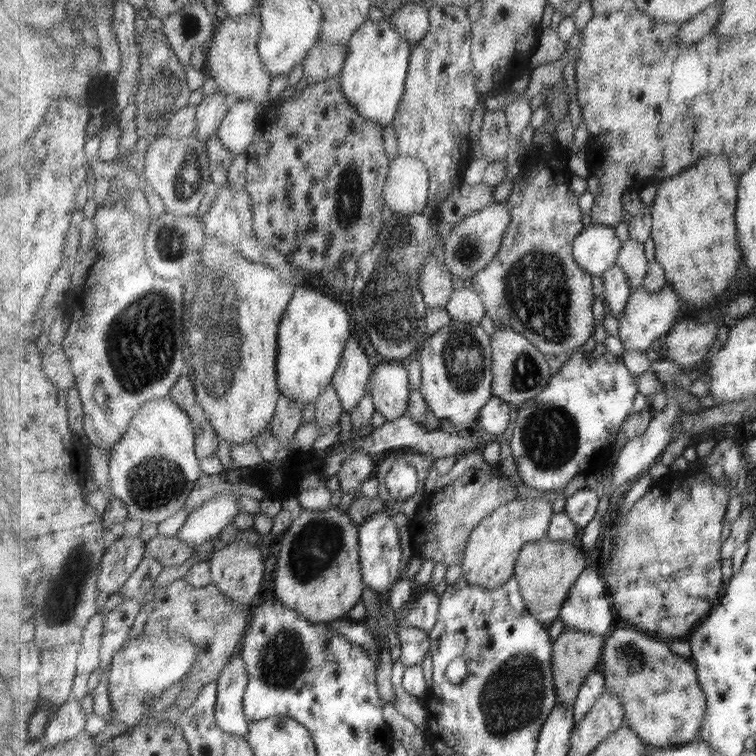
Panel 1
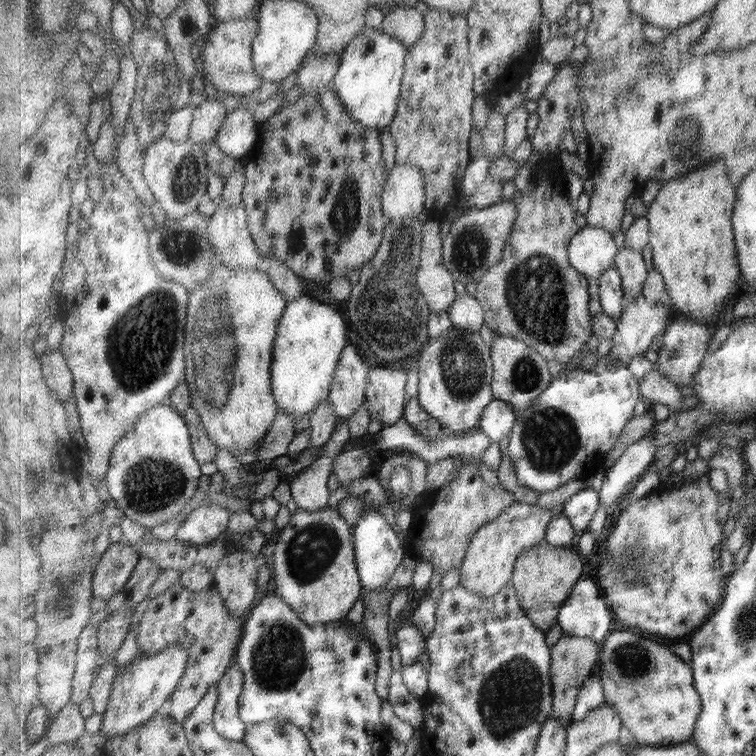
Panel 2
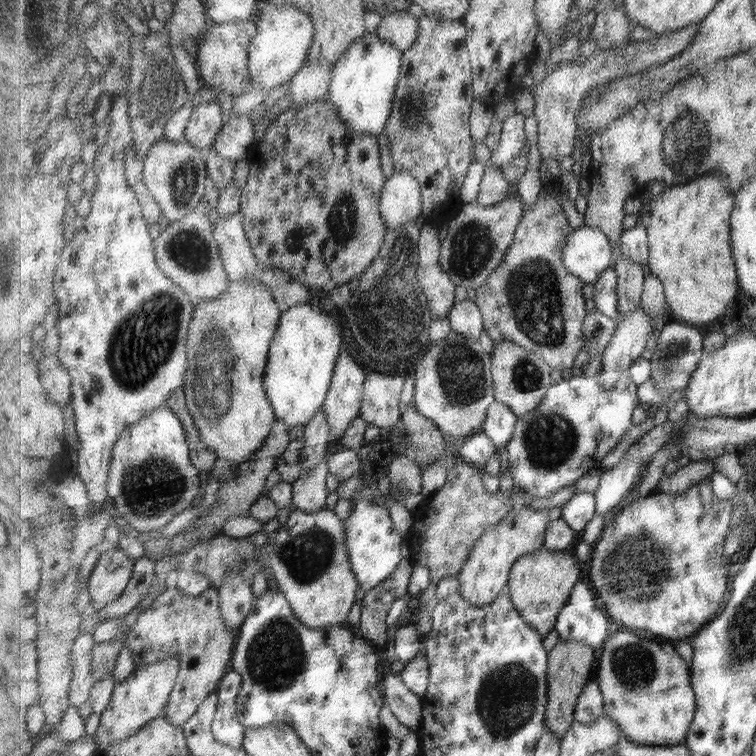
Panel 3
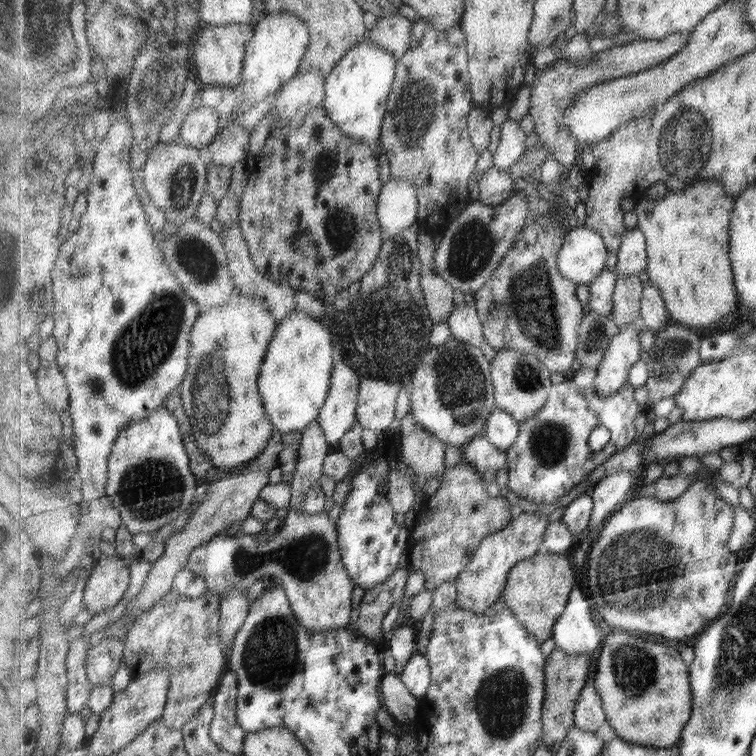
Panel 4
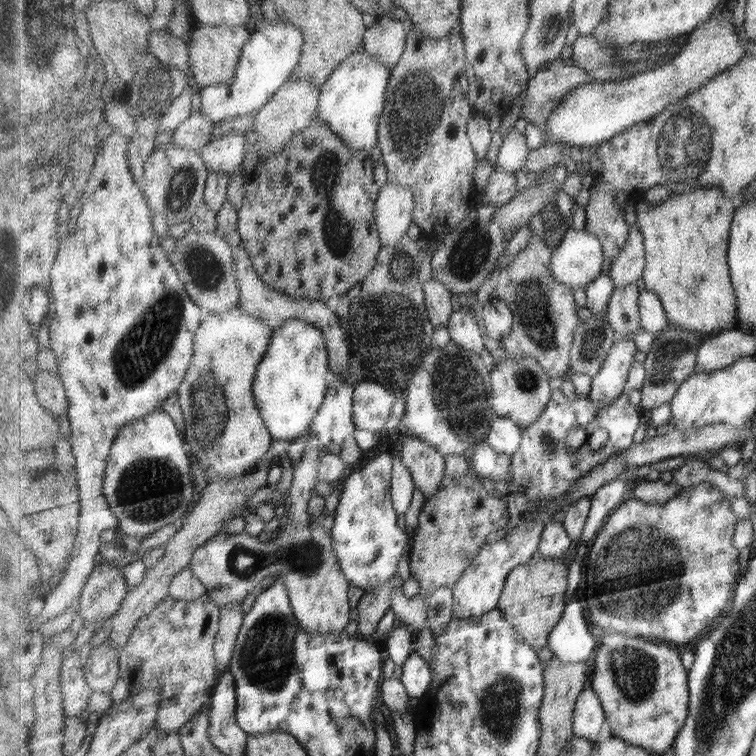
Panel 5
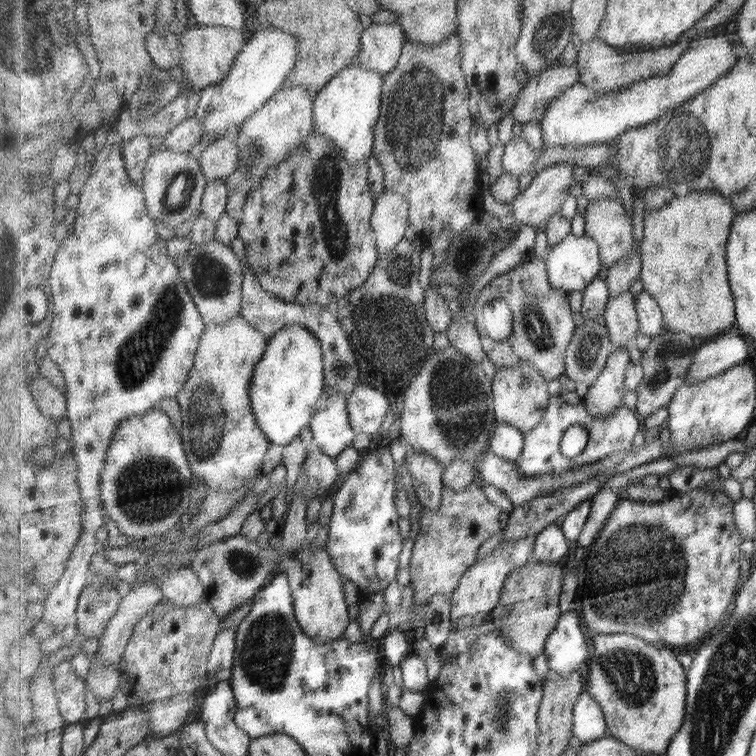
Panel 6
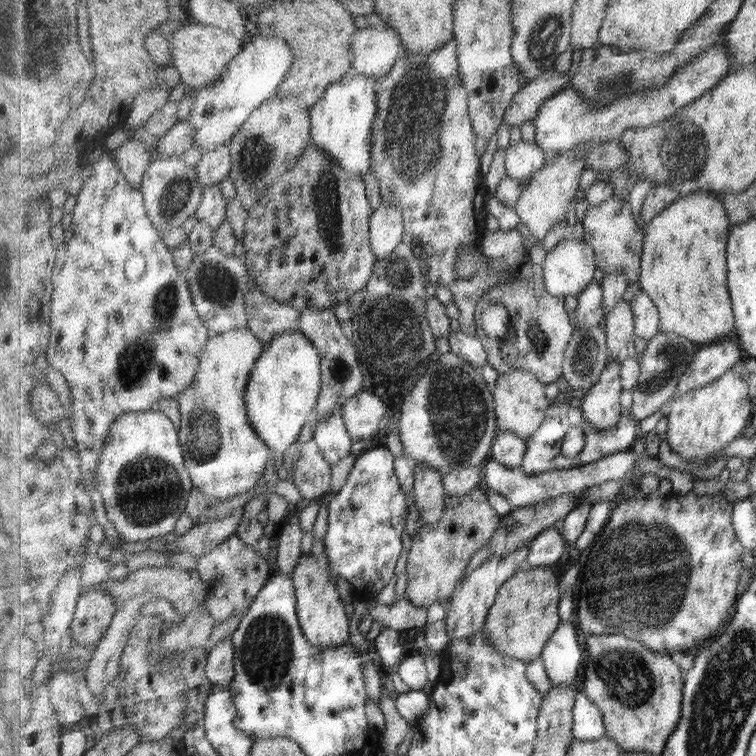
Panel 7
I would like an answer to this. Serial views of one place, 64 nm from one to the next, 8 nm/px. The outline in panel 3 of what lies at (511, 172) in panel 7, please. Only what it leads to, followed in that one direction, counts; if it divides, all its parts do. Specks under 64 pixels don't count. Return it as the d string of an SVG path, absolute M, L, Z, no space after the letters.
M515 113L505 118L502 123L504 125L500 145L489 158L490 164L499 168L503 168L519 158L517 154L521 154L521 150L523 150L523 146L526 145L525 142L529 138L525 129L525 116Z

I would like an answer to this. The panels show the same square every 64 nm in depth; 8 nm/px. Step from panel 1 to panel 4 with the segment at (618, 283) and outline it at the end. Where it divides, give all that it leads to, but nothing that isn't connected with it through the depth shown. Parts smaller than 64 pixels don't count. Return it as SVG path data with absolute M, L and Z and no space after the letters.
M604 270L588 285L591 311L607 316L612 314L613 299L618 279L618 274L615 270Z

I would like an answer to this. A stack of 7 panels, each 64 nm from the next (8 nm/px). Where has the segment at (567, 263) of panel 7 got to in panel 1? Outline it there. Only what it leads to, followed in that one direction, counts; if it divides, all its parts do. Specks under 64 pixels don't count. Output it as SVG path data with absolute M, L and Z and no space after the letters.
M590 224L574 240L573 256L591 276L603 276L616 264L620 250L621 240L613 227Z

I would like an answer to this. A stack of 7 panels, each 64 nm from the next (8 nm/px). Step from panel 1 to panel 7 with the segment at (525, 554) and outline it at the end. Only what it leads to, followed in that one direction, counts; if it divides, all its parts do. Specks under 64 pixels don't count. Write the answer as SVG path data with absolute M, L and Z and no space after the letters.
M533 566L529 570L521 570L512 576L498 592L495 604L490 608L484 626L486 640L500 650L504 656L517 660L531 660L541 657L548 642L562 623L559 605L562 597L559 592L561 575L554 566Z

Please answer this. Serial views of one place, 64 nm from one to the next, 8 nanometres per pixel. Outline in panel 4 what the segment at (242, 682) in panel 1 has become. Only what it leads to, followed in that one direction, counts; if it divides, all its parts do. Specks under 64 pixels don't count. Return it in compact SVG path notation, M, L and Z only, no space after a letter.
M227 670L222 676L220 687L216 689L214 700L215 716L210 728L211 738L231 754L244 754L247 731L237 718L237 697L239 679L237 674Z

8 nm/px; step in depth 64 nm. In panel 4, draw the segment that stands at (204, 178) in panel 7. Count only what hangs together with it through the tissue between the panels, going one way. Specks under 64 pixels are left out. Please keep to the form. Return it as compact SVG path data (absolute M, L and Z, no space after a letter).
M232 123L220 131L214 142L210 144L211 160L217 166L225 165L233 168L235 164L247 158L249 138L251 136L243 127Z

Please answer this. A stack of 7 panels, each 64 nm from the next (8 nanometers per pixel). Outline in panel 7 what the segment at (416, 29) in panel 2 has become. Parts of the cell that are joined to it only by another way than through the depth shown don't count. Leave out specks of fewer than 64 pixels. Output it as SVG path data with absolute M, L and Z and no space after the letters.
M388 25L359 29L351 39L352 71L380 78L393 70L405 54L399 33Z

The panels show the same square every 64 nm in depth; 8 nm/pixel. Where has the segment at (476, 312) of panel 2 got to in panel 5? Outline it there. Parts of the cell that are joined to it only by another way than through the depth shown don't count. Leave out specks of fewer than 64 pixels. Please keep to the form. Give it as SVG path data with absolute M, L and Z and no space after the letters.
M460 307L451 315L447 327L455 344L462 346L465 350L481 354L484 347L482 326L476 319L473 307L472 311L466 311L464 307Z

